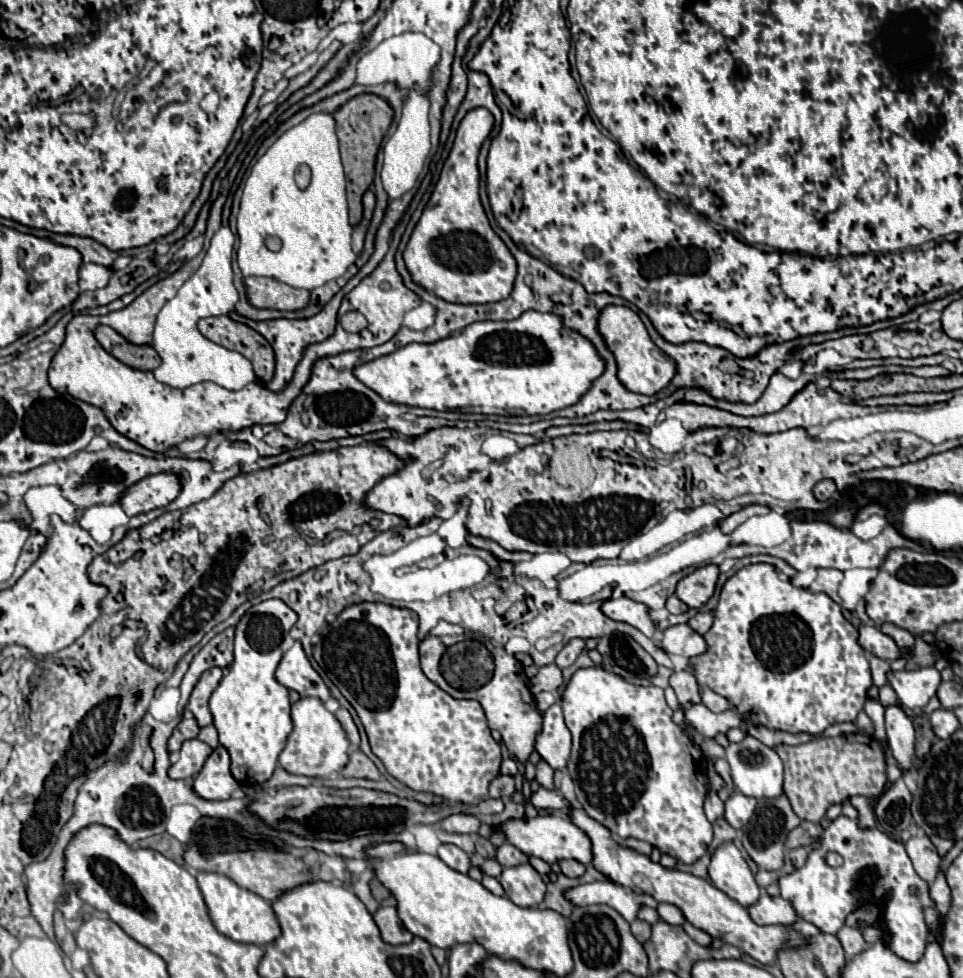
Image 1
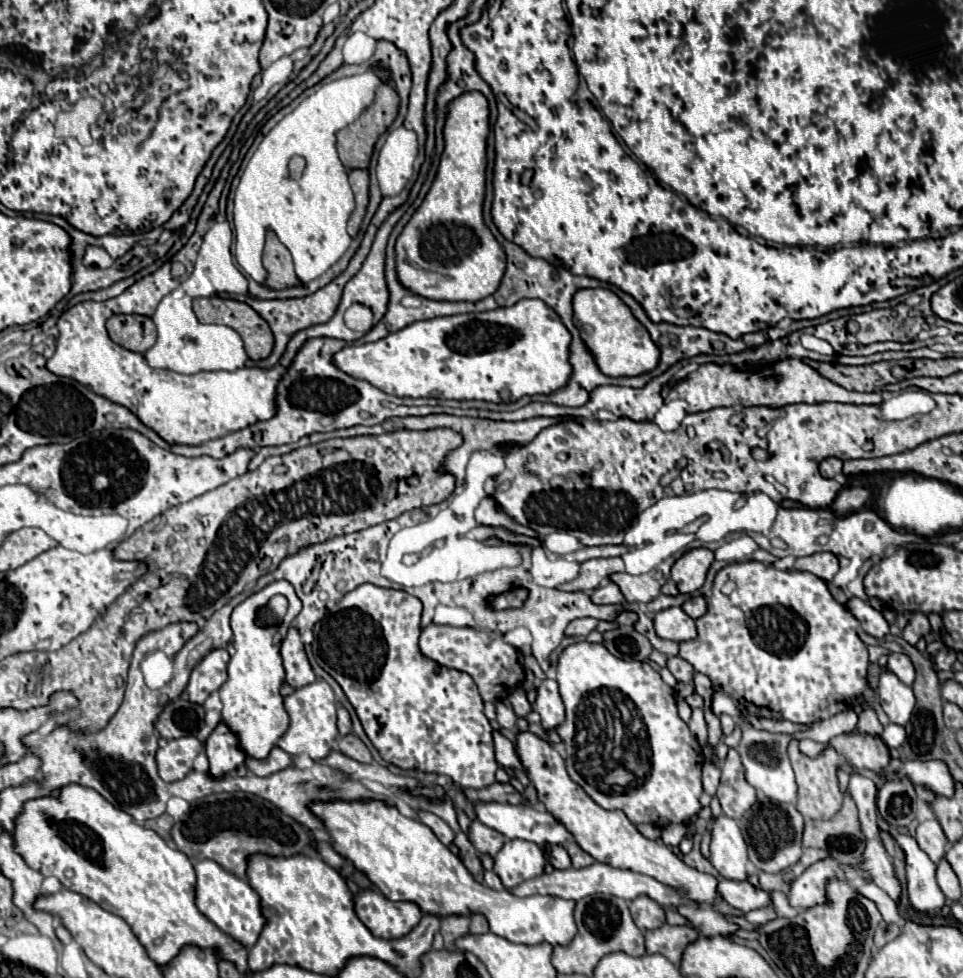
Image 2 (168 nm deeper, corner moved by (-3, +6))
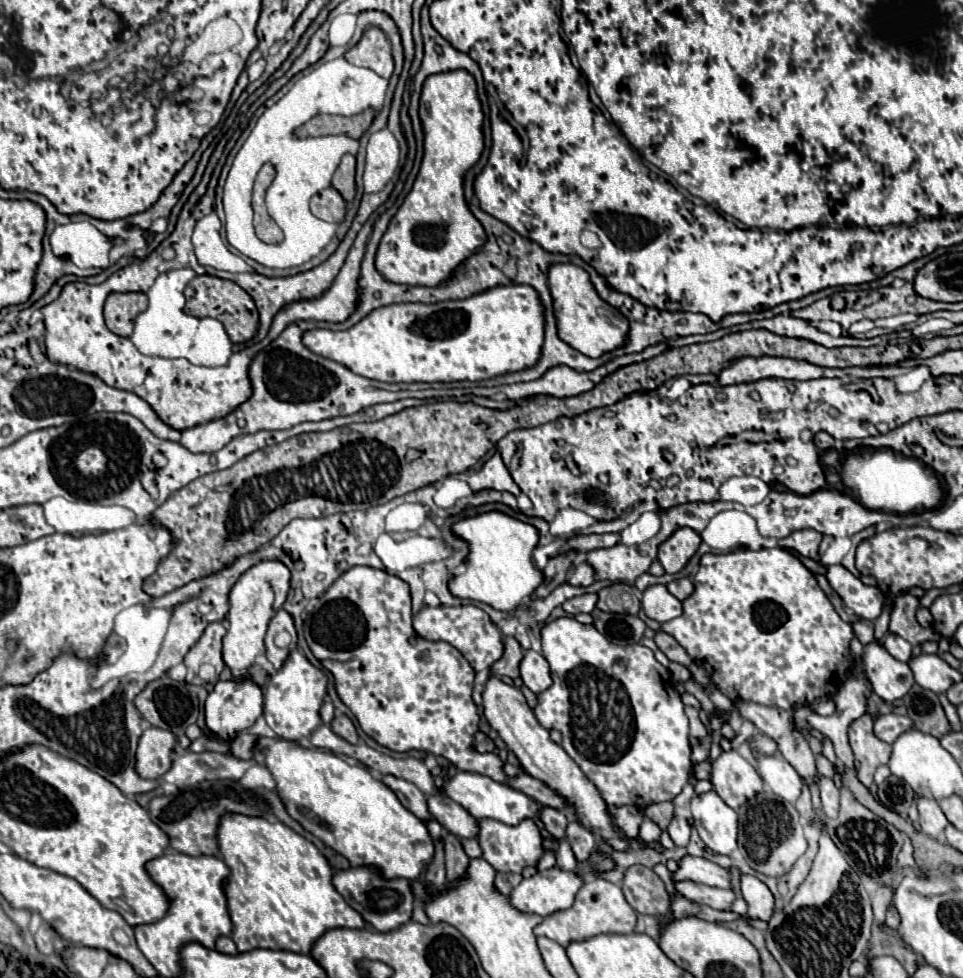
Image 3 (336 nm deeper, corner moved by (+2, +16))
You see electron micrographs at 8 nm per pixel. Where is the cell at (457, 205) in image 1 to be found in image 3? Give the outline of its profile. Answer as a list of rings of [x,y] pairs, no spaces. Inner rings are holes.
[[[465,70],[429,76],[423,84],[419,114],[425,132],[421,170],[381,238],[375,266],[389,282],[433,288],[449,282],[453,272],[487,240],[481,222],[467,208],[463,192],[463,178],[483,152],[483,112],[473,76]]]

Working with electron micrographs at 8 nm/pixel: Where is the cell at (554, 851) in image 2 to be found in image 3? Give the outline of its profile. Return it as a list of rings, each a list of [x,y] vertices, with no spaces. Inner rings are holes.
[[[543,808],[541,812],[541,822],[545,826],[545,830],[555,838],[561,840],[565,836],[565,826],[567,826],[567,818],[555,810],[555,808]]]

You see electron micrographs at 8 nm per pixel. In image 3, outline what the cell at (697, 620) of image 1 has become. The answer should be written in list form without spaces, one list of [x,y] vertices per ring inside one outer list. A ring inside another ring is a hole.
[[[679,578],[679,580],[673,580],[671,584],[667,584],[669,592],[677,598],[677,600],[685,600],[693,594],[693,582],[689,578]]]

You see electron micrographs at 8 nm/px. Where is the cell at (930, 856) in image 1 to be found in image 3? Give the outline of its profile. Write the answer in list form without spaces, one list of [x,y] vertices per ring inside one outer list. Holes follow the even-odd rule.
[[[919,798],[917,808],[919,808],[919,826],[921,826],[921,832],[927,834],[929,838],[939,840],[943,836],[945,826],[947,826],[947,818],[941,812],[939,804],[935,800],[929,800],[929,798]]]

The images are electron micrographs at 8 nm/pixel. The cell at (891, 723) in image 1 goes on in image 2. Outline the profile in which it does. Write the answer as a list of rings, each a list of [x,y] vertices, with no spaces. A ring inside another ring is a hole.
[[[882,670],[880,682],[878,682],[878,698],[890,722],[904,726],[910,720],[910,714],[916,702],[914,692],[910,686],[900,682],[900,678],[894,672]]]

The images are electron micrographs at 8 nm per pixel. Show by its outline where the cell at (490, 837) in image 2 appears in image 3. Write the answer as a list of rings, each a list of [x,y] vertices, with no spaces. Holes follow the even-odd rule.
[[[435,794],[435,796],[427,796],[427,804],[431,814],[435,816],[435,820],[445,826],[451,834],[459,836],[459,838],[475,838],[477,840],[477,820],[473,816],[469,816],[469,812],[465,812],[465,808],[461,808],[461,804],[449,800],[443,794]]]

